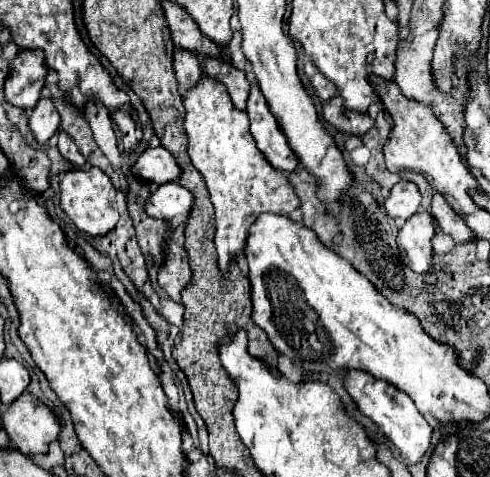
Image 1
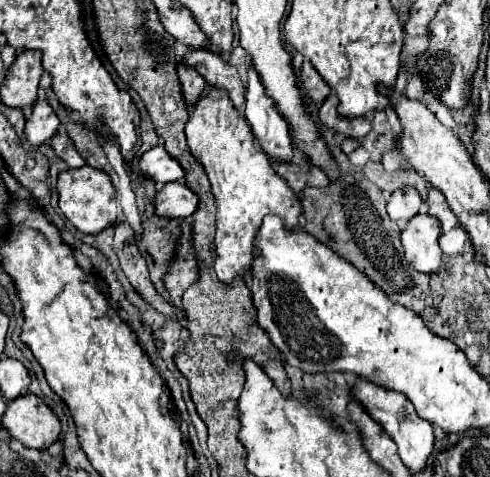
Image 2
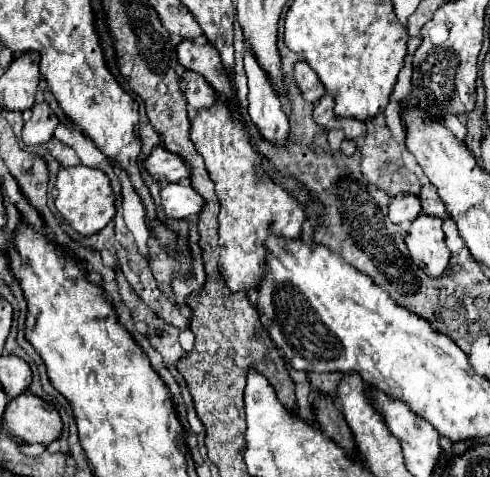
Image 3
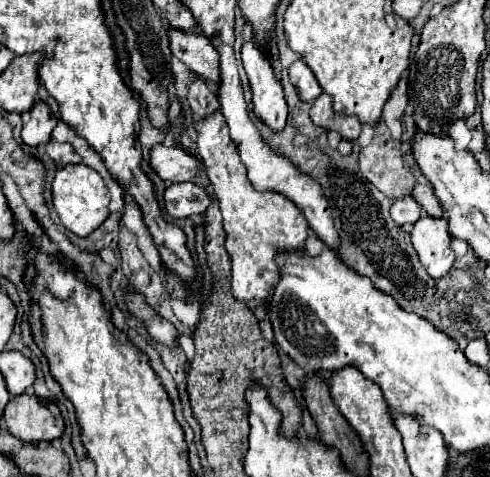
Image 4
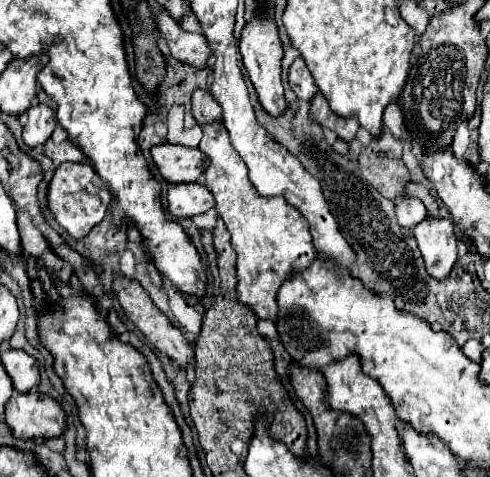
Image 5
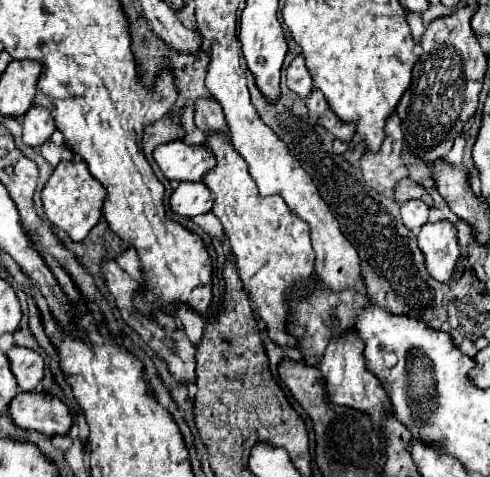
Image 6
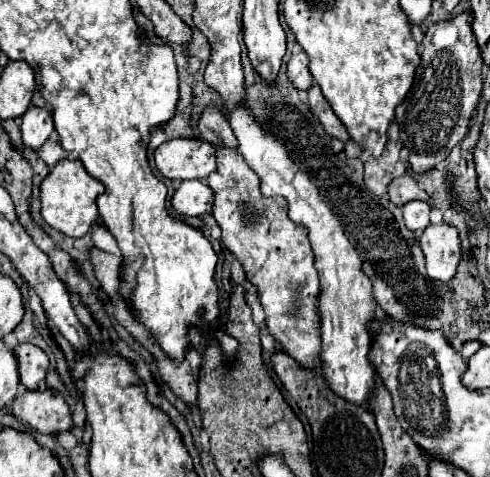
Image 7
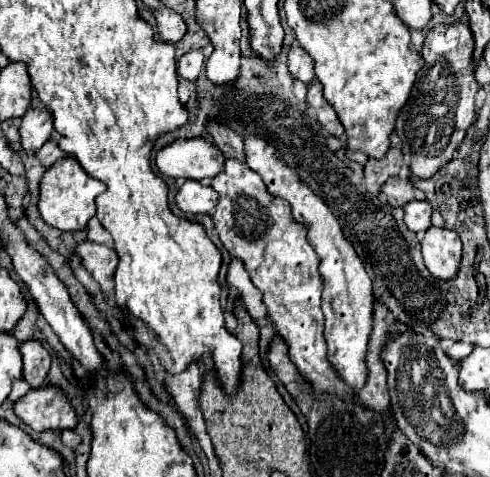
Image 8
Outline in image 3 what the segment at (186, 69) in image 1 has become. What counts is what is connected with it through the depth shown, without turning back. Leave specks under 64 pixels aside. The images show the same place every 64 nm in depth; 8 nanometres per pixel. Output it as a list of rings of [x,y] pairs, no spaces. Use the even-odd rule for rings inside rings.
[[[188,72],[186,74],[188,80],[188,90],[186,90],[186,100],[188,106],[194,110],[202,110],[202,108],[210,108],[216,102],[216,90],[196,72]]]

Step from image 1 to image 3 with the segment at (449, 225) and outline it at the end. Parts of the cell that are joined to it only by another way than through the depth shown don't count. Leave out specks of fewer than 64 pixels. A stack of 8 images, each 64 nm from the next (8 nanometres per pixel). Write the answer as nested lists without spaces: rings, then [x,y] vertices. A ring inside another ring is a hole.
[[[424,184],[420,190],[420,202],[422,202],[422,212],[428,216],[438,216],[438,218],[446,218],[448,212],[444,208],[444,204],[440,202],[440,196],[436,192],[436,188],[432,188],[432,184]]]

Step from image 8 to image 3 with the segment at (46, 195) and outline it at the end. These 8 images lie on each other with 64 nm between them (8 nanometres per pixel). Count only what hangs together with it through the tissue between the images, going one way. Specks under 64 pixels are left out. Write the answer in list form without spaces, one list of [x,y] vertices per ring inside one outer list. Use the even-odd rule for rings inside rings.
[[[82,164],[72,168],[60,168],[56,176],[56,190],[58,190],[58,196],[56,196],[58,212],[80,236],[90,236],[100,232],[116,214],[110,182],[100,168],[88,168]]]

